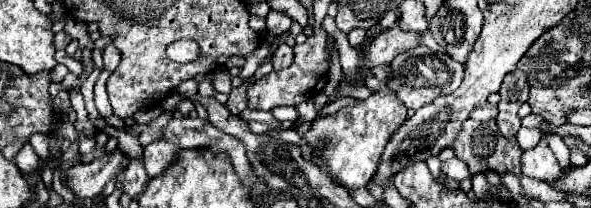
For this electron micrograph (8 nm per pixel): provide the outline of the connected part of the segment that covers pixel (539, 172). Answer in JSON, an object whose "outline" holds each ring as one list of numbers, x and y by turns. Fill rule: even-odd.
{"outline":[[543,126,539,128,539,132,541,132,539,144,523,152,523,164,525,164,525,166,521,166,523,174,537,178,537,180,543,180,543,182,555,182,555,180,565,178,567,172,559,166,557,160,553,160,553,152,547,142,551,132]]}

